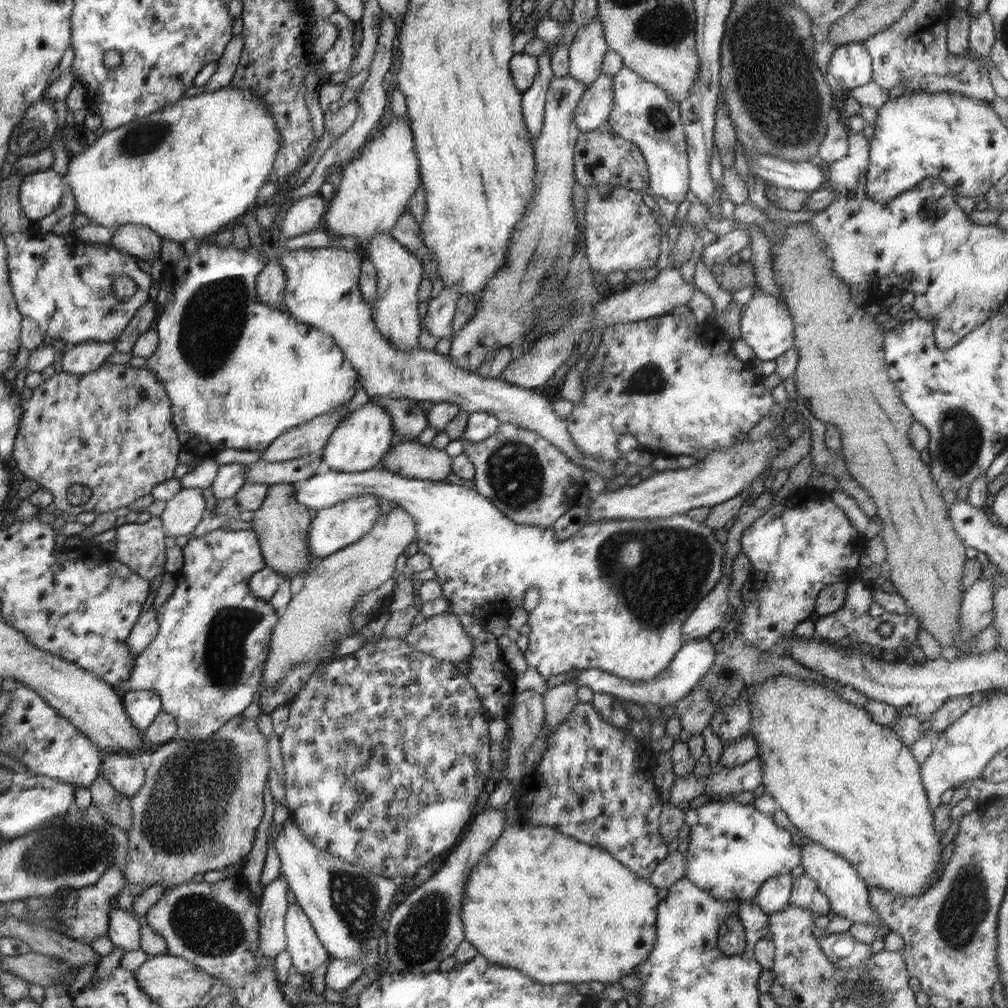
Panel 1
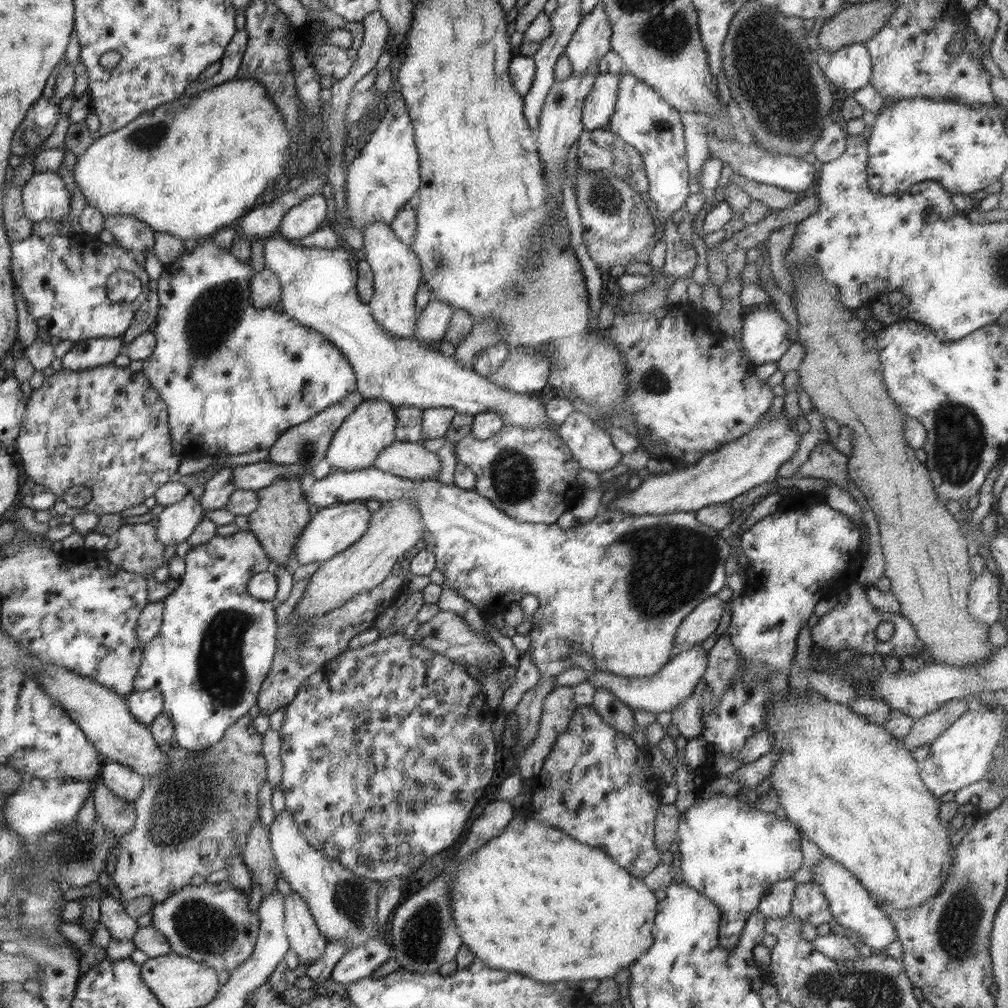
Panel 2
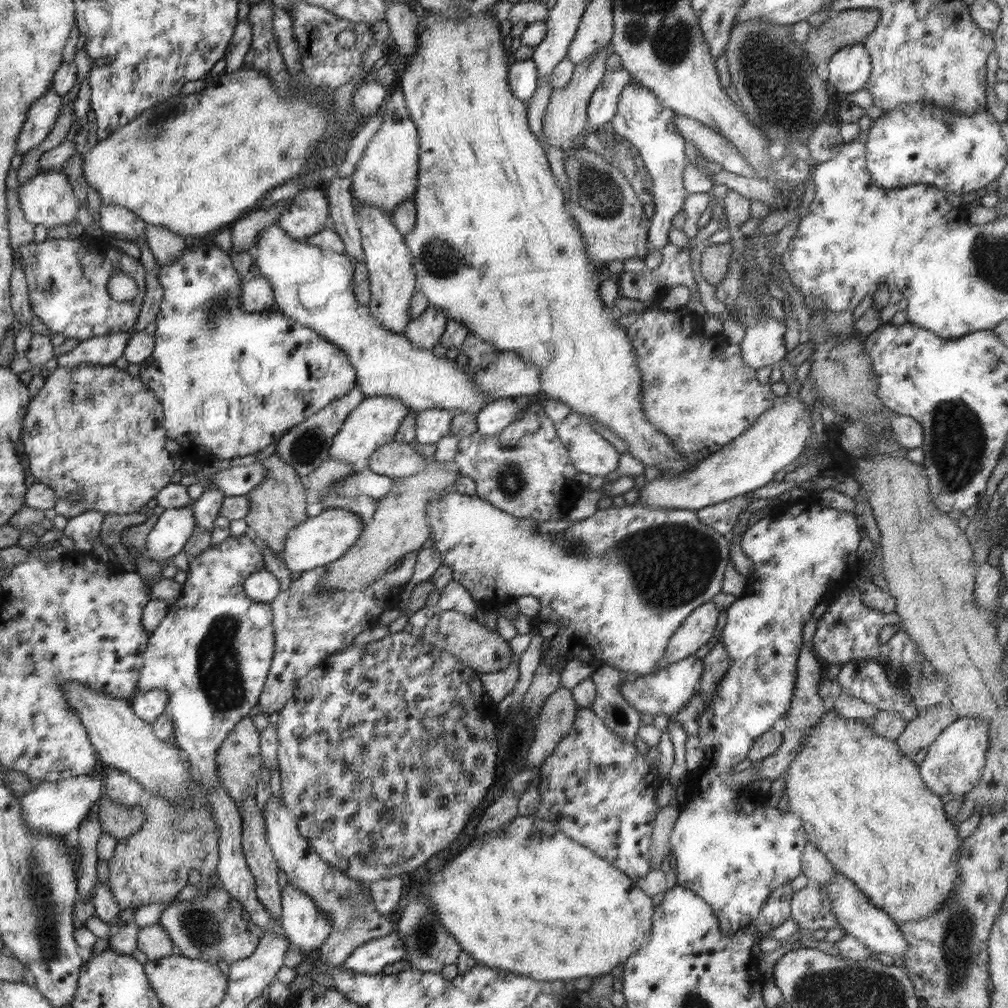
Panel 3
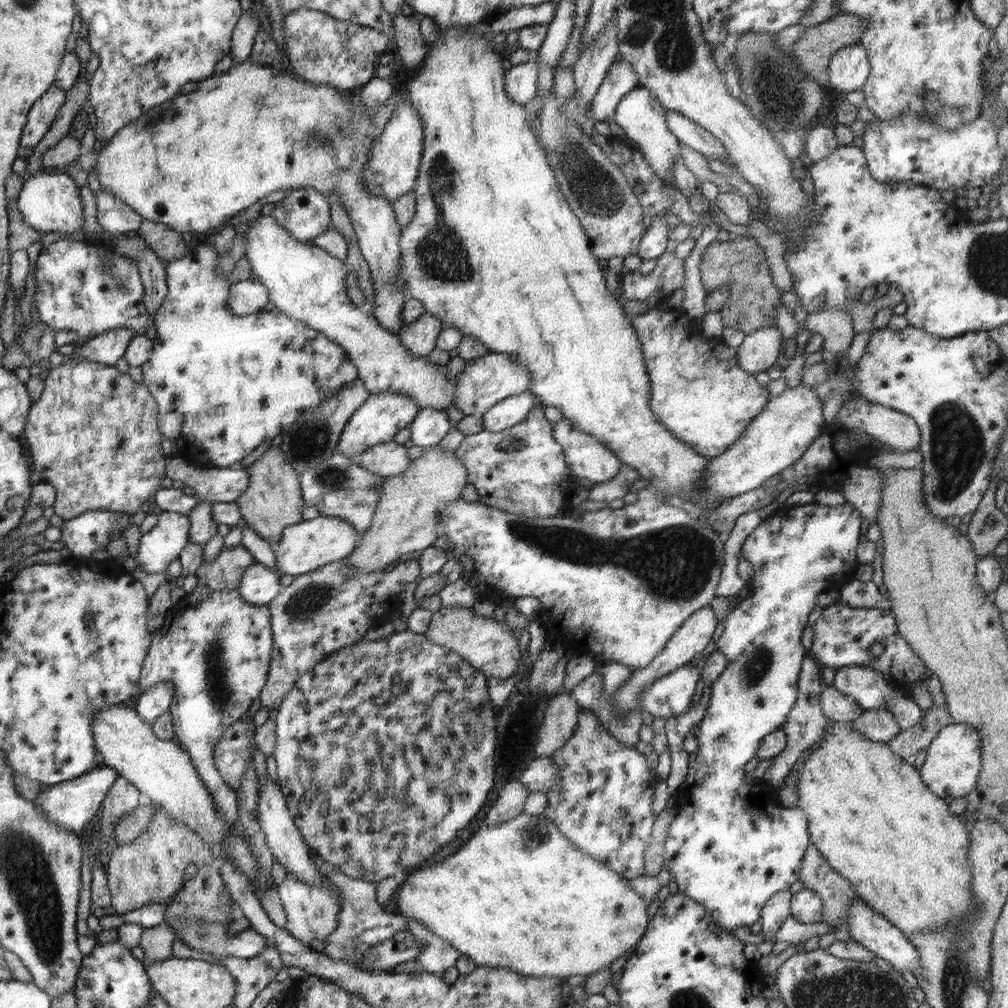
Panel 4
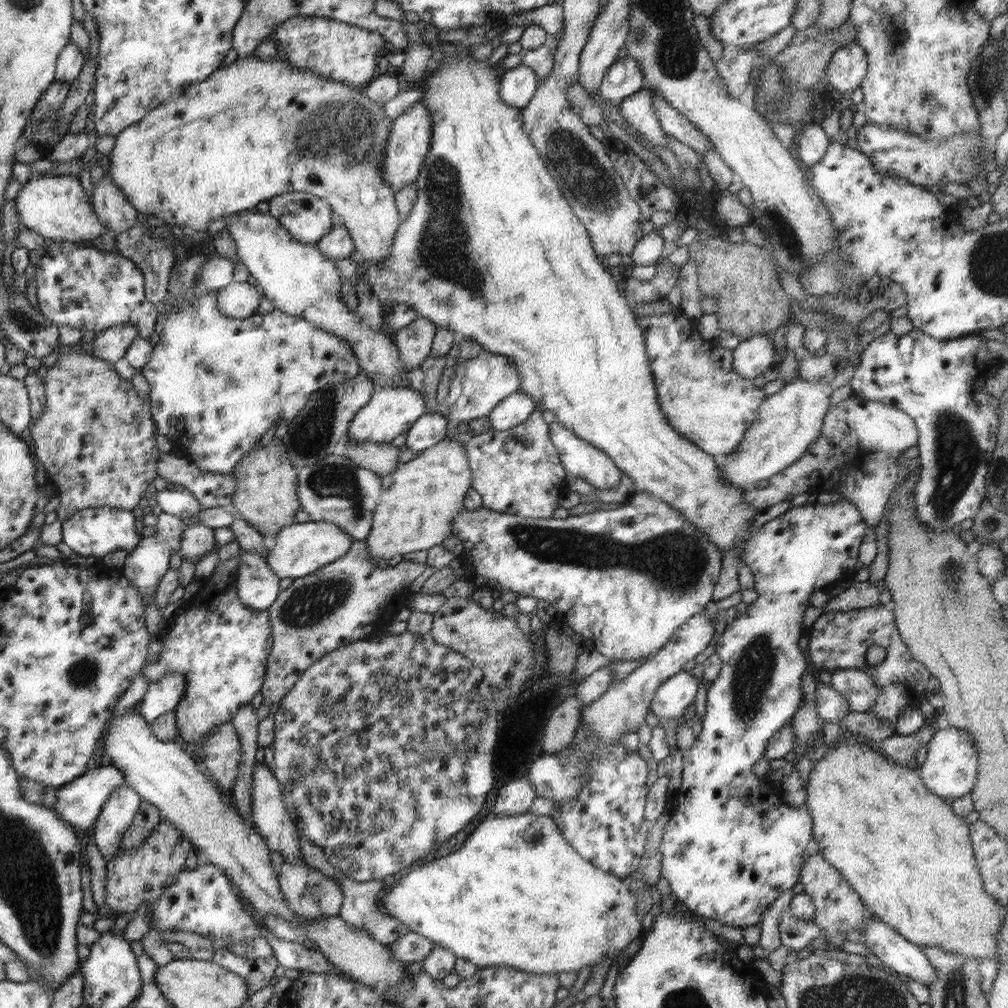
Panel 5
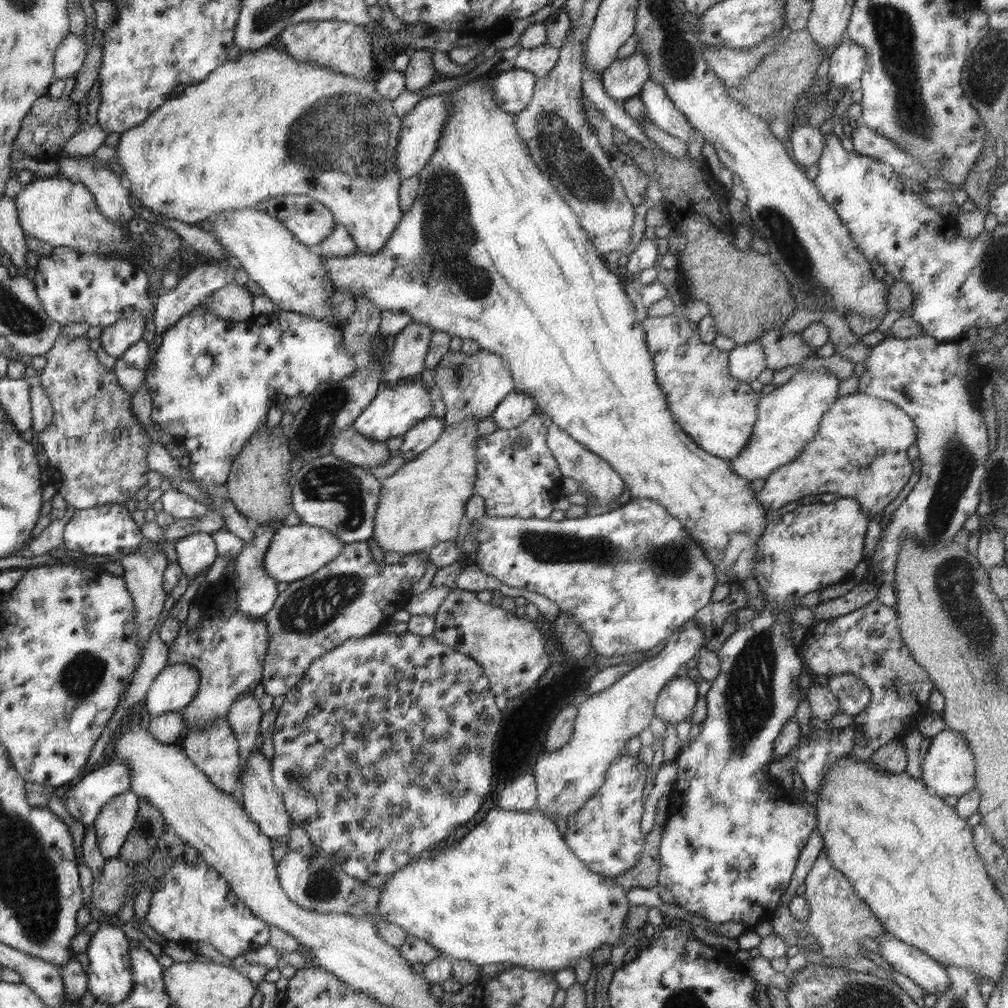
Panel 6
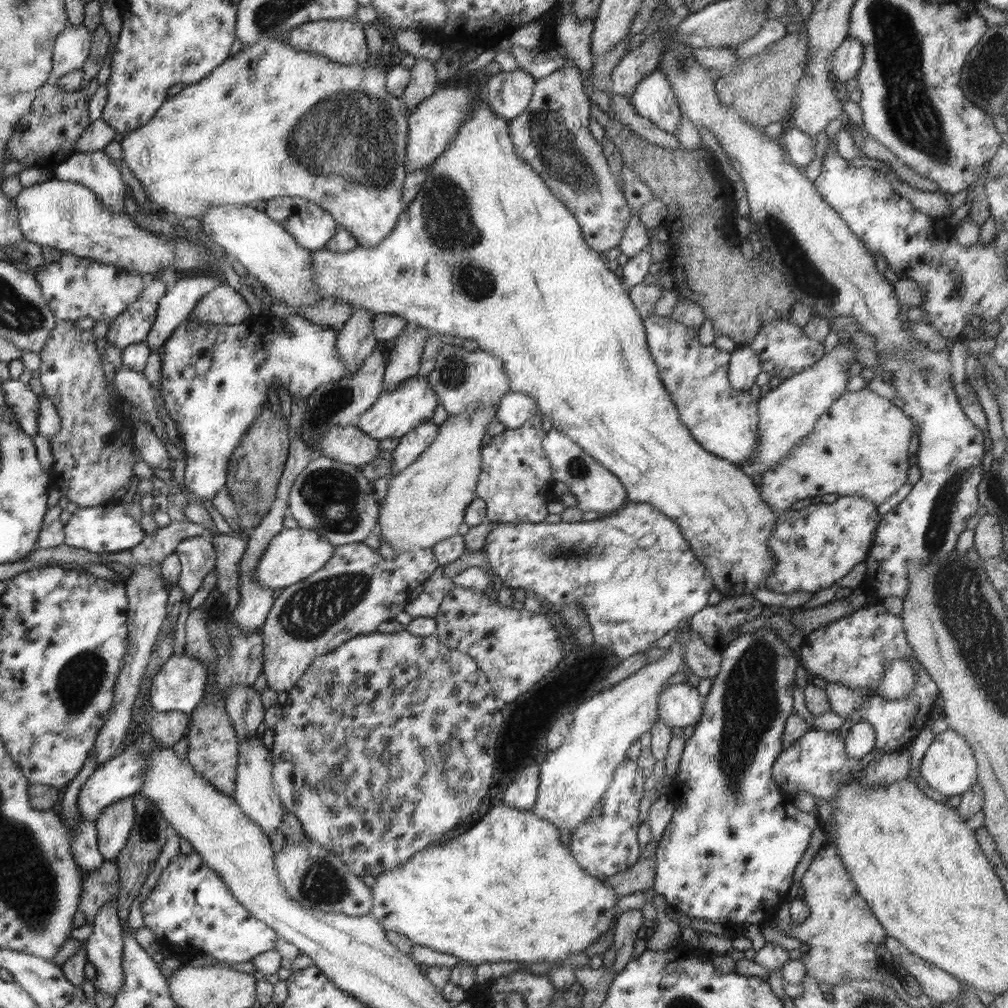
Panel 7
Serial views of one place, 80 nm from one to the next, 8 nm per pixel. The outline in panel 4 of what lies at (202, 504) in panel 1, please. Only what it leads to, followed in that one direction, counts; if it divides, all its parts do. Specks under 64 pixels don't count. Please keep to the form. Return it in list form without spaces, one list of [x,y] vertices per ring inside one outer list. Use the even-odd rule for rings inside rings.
[[[163,511],[157,524],[140,538],[134,558],[138,568],[149,573],[160,573],[179,557],[190,541],[191,522],[182,514]]]

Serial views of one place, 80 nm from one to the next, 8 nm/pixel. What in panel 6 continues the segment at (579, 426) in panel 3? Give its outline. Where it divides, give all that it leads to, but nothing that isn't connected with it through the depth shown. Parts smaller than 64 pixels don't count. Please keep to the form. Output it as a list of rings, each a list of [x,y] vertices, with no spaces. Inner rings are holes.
[[[547,422],[547,445],[559,464],[562,478],[574,478],[586,490],[584,494],[587,500],[589,498],[588,492],[590,492],[592,498],[598,499],[599,505],[605,505],[611,503],[624,490],[623,478],[608,464],[608,461],[574,440],[554,422]]]

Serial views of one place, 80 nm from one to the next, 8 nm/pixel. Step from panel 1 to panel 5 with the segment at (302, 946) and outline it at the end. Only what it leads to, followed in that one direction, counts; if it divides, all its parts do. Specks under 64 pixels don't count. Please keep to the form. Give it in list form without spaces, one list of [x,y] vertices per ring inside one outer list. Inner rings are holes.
[[[304,862],[296,863],[296,865],[284,863],[280,868],[278,879],[284,900],[291,907],[295,916],[317,920],[317,918],[328,918],[339,914],[343,904],[341,886],[333,878],[322,874],[314,867],[310,867]]]

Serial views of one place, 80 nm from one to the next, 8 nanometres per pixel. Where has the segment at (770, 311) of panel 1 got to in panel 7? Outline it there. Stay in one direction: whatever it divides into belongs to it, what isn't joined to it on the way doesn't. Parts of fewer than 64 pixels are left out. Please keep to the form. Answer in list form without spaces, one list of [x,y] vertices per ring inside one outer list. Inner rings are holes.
[[[738,345],[731,352],[728,368],[730,386],[738,390],[748,391],[755,386],[757,377],[762,373],[759,354],[746,345]]]

